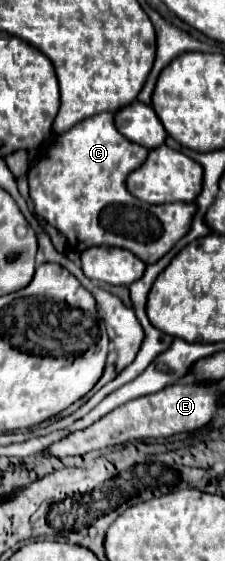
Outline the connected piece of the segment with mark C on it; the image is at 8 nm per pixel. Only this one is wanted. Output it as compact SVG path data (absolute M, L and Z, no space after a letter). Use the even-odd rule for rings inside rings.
M102 112L100 116L90 116L76 124L76 128L66 134L56 136L52 142L44 144L36 166L28 172L28 194L32 200L34 214L46 224L54 226L68 240L68 248L74 252L84 252L92 246L116 246L134 252L146 264L156 264L164 254L168 254L174 244L188 234L192 218L196 214L196 204L144 204L136 200L126 188L126 178L134 168L140 168L148 158L148 150L124 138L114 126L114 114Z

